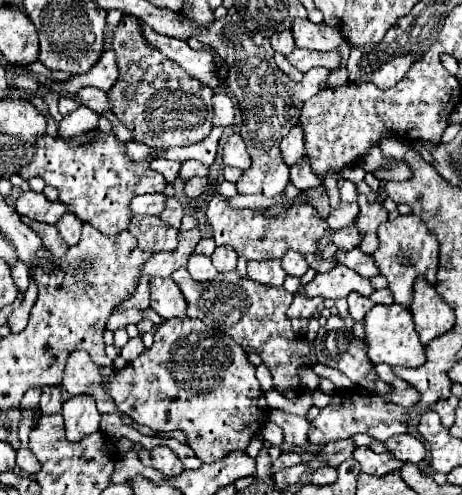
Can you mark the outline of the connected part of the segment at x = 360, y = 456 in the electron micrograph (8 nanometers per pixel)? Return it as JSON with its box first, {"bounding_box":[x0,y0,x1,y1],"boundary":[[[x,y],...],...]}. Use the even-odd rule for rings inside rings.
{"bounding_box":[353,446,403,476],"boundary":[[[357,446],[353,452],[353,458],[361,464],[361,472],[373,474],[373,476],[385,476],[403,466],[403,462],[395,460],[391,454],[387,452],[375,454],[369,446]]]}

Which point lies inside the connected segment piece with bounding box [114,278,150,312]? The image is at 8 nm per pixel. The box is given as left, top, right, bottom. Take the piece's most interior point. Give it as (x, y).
(140, 300)

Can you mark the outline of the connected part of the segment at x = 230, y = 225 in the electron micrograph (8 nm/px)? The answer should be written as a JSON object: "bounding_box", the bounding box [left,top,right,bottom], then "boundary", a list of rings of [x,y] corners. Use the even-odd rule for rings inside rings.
{"bounding_box":[205,194,359,260],"boundary":[[[215,194],[205,208],[205,218],[217,246],[231,246],[237,252],[237,256],[245,260],[275,260],[289,250],[295,250],[305,256],[319,252],[327,244],[335,244],[339,250],[353,250],[359,244],[359,232],[355,226],[333,232],[329,224],[323,218],[319,218],[317,210],[309,204],[287,206],[285,212],[281,212],[279,216],[267,218],[263,216],[261,210],[253,210],[253,208],[233,210],[225,206],[223,196]]]}

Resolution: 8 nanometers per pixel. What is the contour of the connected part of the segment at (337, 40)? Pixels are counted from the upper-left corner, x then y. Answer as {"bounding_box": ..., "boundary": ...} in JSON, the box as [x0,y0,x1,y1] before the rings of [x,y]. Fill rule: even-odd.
{"bounding_box":[293,20,343,52],"boundary":[[[295,20],[293,36],[297,48],[319,50],[319,52],[329,52],[343,44],[340,28],[333,28],[327,24],[313,24],[311,20]]]}

